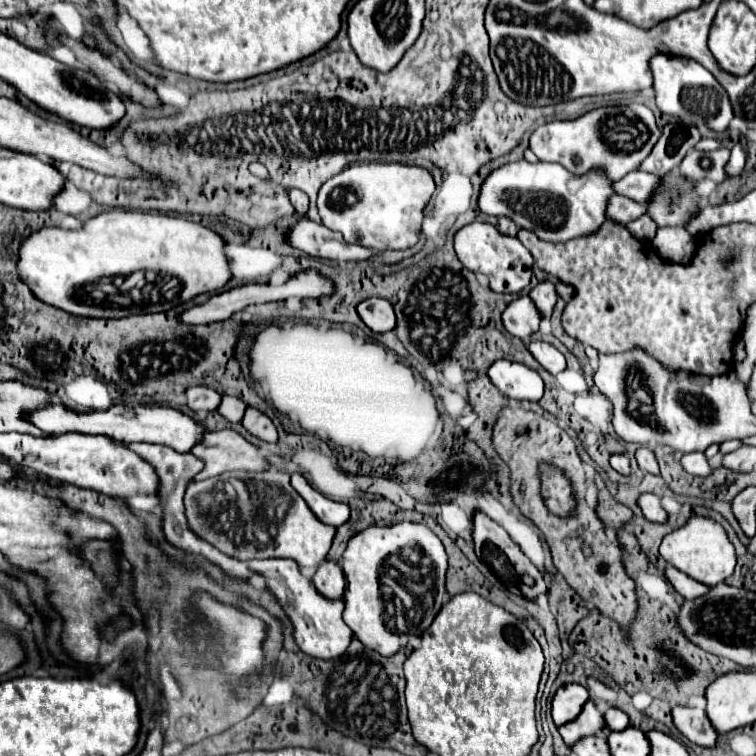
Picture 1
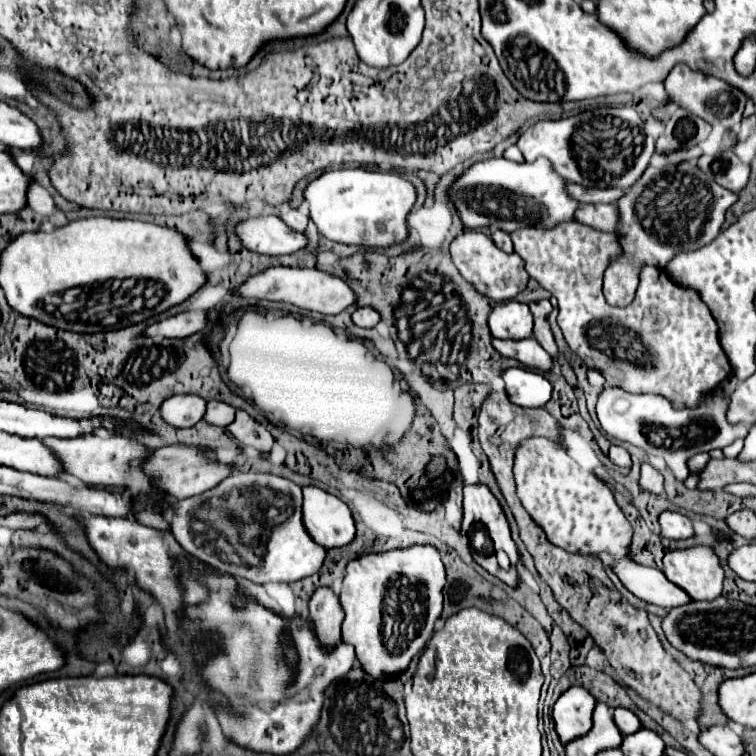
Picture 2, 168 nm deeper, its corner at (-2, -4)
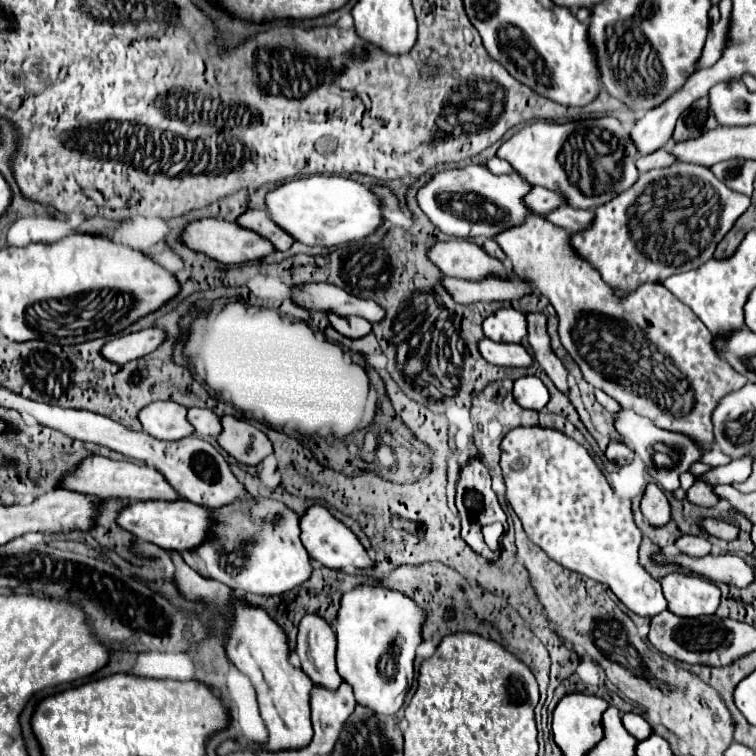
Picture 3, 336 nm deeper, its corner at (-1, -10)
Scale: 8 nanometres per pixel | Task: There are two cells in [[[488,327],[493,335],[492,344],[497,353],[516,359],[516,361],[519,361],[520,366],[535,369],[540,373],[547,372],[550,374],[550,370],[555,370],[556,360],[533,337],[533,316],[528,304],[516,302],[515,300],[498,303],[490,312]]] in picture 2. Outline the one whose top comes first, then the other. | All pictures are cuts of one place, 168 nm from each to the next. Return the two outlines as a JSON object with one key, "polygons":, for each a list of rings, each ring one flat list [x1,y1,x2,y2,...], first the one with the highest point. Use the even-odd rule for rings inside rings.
{"polygons":[[[509,300,492,309,488,327,493,339,525,340,533,337,533,316,528,304]],[[535,337,518,341,492,339,492,344,497,353,516,359,520,366,535,369,540,373,550,374,550,370,555,370,557,366,556,360,540,346]]]}

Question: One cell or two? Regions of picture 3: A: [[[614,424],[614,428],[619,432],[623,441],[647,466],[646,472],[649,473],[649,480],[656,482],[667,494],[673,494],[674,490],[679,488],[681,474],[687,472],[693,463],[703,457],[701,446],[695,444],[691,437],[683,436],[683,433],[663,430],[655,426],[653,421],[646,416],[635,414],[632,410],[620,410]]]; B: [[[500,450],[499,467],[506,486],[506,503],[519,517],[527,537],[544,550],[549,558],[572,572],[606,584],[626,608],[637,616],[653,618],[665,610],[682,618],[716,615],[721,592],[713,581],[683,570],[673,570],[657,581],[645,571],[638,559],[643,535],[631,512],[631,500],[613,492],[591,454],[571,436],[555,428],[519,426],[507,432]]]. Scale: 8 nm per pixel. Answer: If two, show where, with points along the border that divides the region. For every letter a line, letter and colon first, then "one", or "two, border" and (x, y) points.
A: one
B: two, border (660, 581), (662, 595), (667, 609)

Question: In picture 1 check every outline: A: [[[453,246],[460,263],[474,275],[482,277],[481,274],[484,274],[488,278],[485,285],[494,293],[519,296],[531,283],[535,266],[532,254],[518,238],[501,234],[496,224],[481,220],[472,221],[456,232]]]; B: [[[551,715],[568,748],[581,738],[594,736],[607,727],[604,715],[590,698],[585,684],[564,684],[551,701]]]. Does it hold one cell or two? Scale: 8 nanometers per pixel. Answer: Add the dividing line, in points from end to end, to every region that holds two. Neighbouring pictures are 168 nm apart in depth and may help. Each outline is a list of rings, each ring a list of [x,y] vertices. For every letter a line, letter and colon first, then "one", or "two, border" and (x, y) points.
A: one
B: two, border (589, 697), (580, 713), (571, 721), (558, 727)

